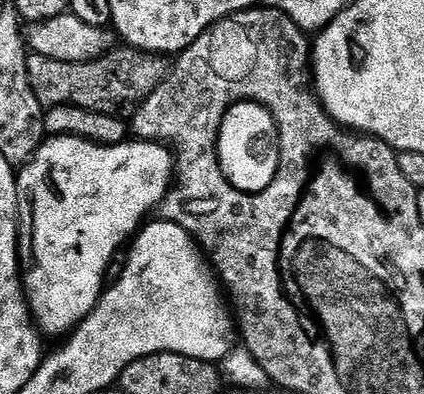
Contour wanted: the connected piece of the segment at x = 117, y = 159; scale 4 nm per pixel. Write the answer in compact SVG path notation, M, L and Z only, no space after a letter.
M49 137L42 141L41 146L27 164L20 166L17 173L17 256L21 258L21 283L25 287L25 300L29 302L29 309L33 312L38 330L46 338L64 338L73 332L87 315L91 315L93 308L100 301L103 290L106 288L105 272L117 253L117 248L128 242L142 228L145 216L156 210L161 201L169 193L175 180L175 157L166 146L155 141L140 139L126 139L118 145L97 145L94 141L79 139L78 137Z

